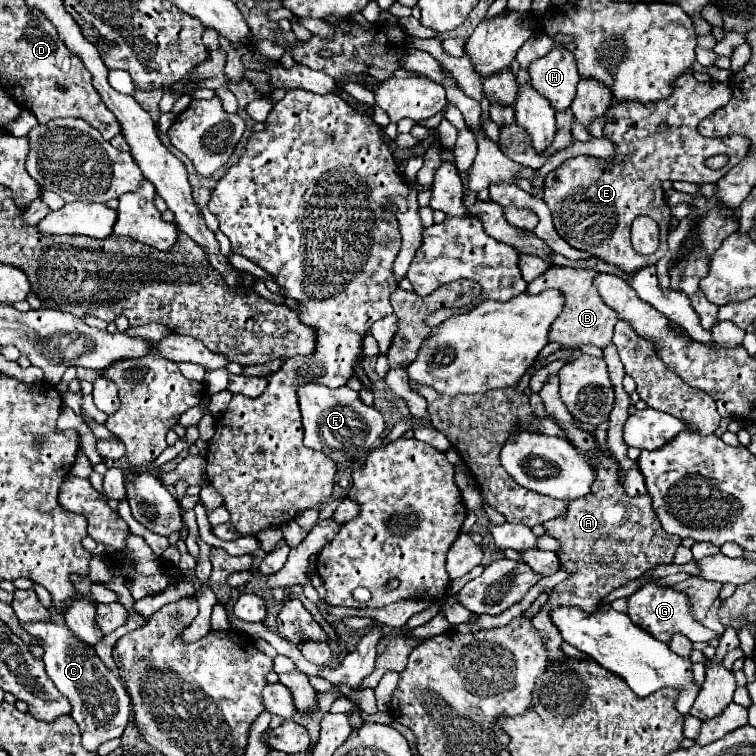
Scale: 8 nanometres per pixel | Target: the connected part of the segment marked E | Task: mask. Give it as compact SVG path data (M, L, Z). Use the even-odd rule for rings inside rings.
M689 70L677 78L675 90L667 100L651 104L621 102L611 106L605 114L603 132L617 144L617 154L615 158L607 158L609 166L603 168L603 160L595 160L591 156L577 156L545 176L543 200L553 214L553 224L559 236L573 248L589 252L625 274L635 274L639 268L655 266L667 252L671 220L667 200L663 200L661 182L687 180L715 184L723 172L729 172L735 164L739 164L751 148L751 142L745 136L705 138L697 130L697 124L703 118L711 116L717 108L723 108L729 100L731 90L727 84L701 84ZM663 122L669 124L669 130L665 132L659 130L659 124ZM717 154L725 154L729 162L721 170L711 170L705 162ZM641 214L657 220L661 230L659 250L649 256L637 254L629 238L631 222Z

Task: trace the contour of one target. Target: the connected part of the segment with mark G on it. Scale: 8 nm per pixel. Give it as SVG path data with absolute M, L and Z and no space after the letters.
M649 582L627 598L627 608L629 608L627 616L639 628L647 630L653 638L657 638L665 644L669 644L675 634L683 634L691 642L709 642L711 638L717 636L713 630L705 628L699 620L695 620L695 616L691 616L691 604L689 604L687 596L683 596L683 592L675 592L675 588L671 588L671 586L661 586L657 582Z

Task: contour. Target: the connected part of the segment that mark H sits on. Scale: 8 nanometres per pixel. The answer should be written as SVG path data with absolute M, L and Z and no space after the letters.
M555 48L543 58L537 58L529 66L531 86L549 100L555 112L565 112L573 98L579 84L579 74L575 66L575 58L565 48Z

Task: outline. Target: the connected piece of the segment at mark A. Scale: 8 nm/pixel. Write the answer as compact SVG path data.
M551 376L545 382L539 396L543 398L547 412L555 416L559 426L565 430L567 440L571 440L579 448L579 452L587 454L597 468L597 478L591 486L591 492L585 498L571 500L567 506L567 516L543 524L547 534L561 542L561 550L557 552L561 566L571 572L569 580L555 586L555 594L551 596L553 602L559 602L559 606L577 606L593 614L599 610L599 602L611 590L623 586L633 578L643 576L649 568L655 568L657 564L671 564L681 538L663 532L647 494L631 498L627 496L623 486L619 486L615 460L609 456L609 452L599 452L593 434L581 430L573 416L567 412L559 396L557 376Z

